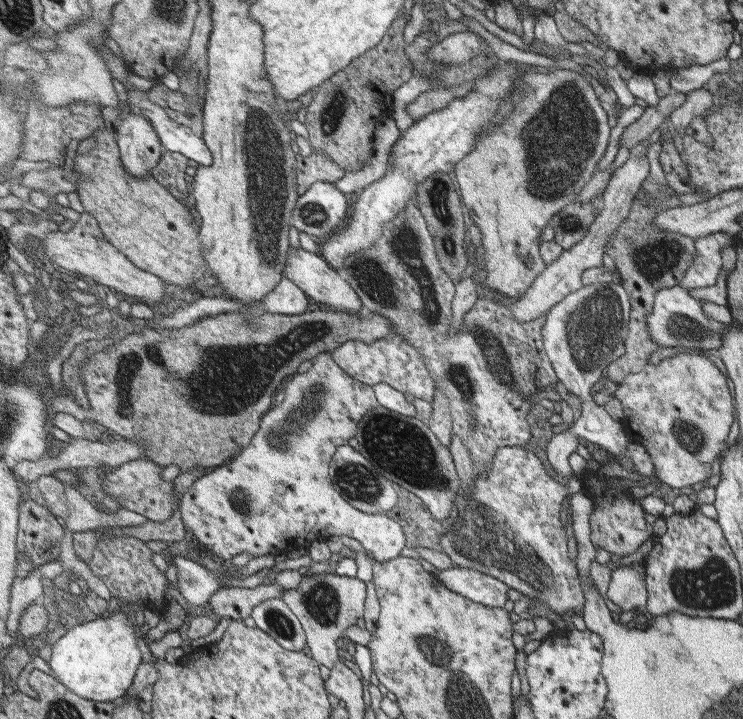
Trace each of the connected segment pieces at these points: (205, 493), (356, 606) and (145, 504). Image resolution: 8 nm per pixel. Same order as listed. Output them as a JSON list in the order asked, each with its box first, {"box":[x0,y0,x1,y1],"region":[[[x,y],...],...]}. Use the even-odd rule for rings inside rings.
[{"box":[180,353,407,562],"region":[[[319,353],[307,372],[292,374],[290,382],[285,384],[284,394],[283,402],[266,412],[262,419],[264,424],[242,456],[231,465],[213,468],[209,474],[195,479],[181,495],[180,520],[192,532],[194,542],[227,561],[245,552],[253,557],[273,556],[293,544],[305,547],[308,542],[333,535],[357,540],[373,561],[383,562],[399,555],[407,543],[401,528],[387,514],[365,515],[352,508],[338,495],[338,489],[328,476],[329,461],[336,448],[347,445],[364,415],[378,406],[375,392],[337,366],[330,353]]]},{"box":[281,574,365,668],"region":[[[331,574],[304,576],[297,587],[284,590],[281,600],[300,622],[305,634],[305,646],[309,648],[311,658],[327,668],[338,660],[337,647],[339,638],[345,629],[353,626],[363,616],[365,600],[365,583],[356,577]]]},{"box":[105,459,177,522],"region":[[[137,459],[117,468],[109,478],[105,480],[105,490],[117,499],[121,499],[122,507],[145,516],[154,522],[164,522],[171,517],[176,508],[177,499],[173,495],[171,481],[163,480],[161,465],[153,459]]]}]

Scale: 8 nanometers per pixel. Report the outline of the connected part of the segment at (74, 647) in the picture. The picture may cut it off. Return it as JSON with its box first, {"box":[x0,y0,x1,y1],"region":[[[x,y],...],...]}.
{"box":[49,611,143,703],"region":[[[122,611],[111,616],[101,616],[88,622],[73,623],[67,625],[59,635],[59,638],[51,640],[52,655],[49,661],[50,673],[69,686],[77,696],[87,701],[106,703],[124,698],[125,693],[131,688],[133,678],[137,674],[139,664],[143,662],[141,648],[139,646],[141,636],[137,635],[137,627],[140,624],[133,624],[131,612],[124,614]]]}

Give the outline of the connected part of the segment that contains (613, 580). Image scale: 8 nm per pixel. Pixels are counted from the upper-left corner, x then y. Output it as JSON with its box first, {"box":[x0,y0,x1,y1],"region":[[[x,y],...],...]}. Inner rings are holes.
{"box":[605,564,647,613],"region":[[[612,564],[612,573],[605,596],[622,611],[637,609],[639,613],[645,613],[645,601],[647,601],[645,580],[641,579],[630,566],[621,567]]]}

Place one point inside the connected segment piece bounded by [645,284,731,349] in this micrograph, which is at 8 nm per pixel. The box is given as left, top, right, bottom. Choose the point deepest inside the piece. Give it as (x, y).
(676, 320)

